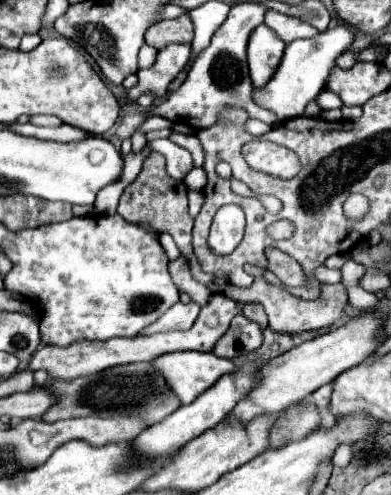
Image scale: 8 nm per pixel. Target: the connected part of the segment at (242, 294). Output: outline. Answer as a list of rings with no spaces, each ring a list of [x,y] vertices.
[[[250,268],[252,276],[254,276],[254,284],[250,288],[238,288],[234,284],[228,284],[224,288],[224,294],[230,296],[234,302],[258,302],[264,306],[266,314],[268,314],[268,322],[270,322],[270,330],[272,332],[280,332],[280,334],[300,334],[300,332],[310,332],[310,330],[318,330],[318,328],[328,328],[334,326],[340,316],[344,314],[346,302],[348,302],[348,290],[344,284],[322,284],[322,294],[318,300],[302,300],[292,296],[290,292],[286,292],[280,286],[272,286],[262,278],[262,268]]]

